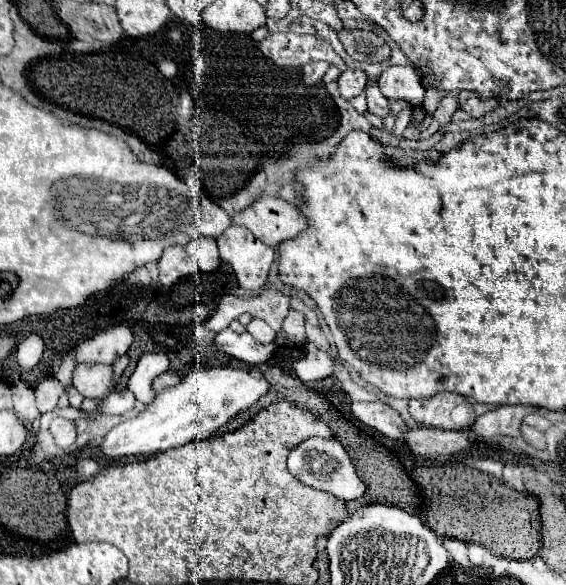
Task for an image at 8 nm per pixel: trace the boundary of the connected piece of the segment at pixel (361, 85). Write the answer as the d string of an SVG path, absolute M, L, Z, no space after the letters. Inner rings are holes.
M347 69L341 73L341 77L337 79L337 85L339 85L339 91L343 95L343 99L351 99L351 97L357 97L363 89L365 89L365 83L367 83L367 75L365 71L353 71L353 69Z

